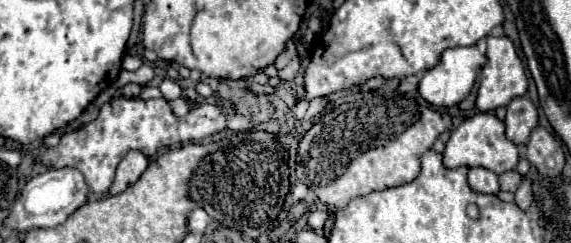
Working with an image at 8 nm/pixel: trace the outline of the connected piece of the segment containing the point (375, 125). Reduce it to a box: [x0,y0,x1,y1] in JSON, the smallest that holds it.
[297,94,453,208]

